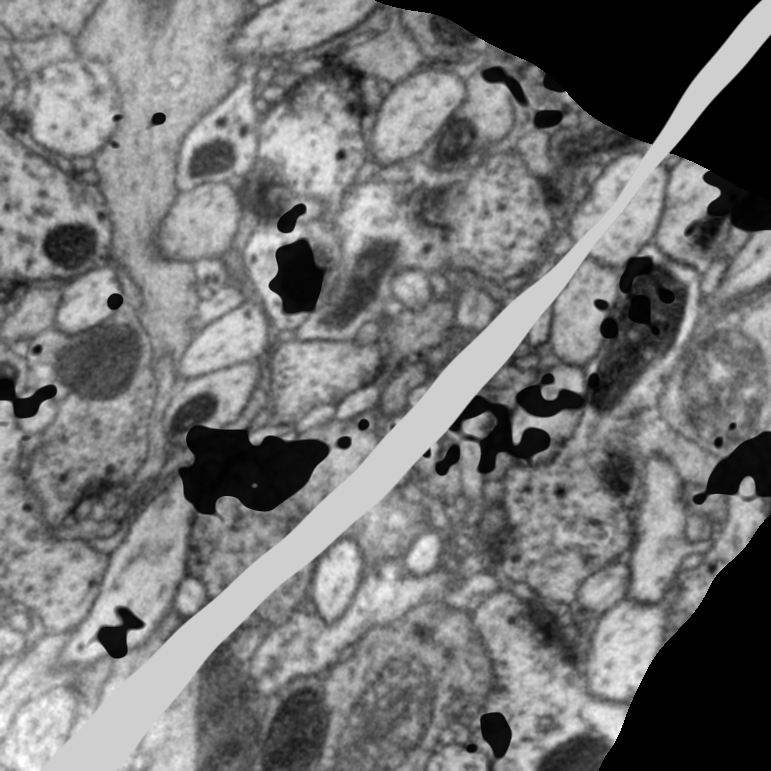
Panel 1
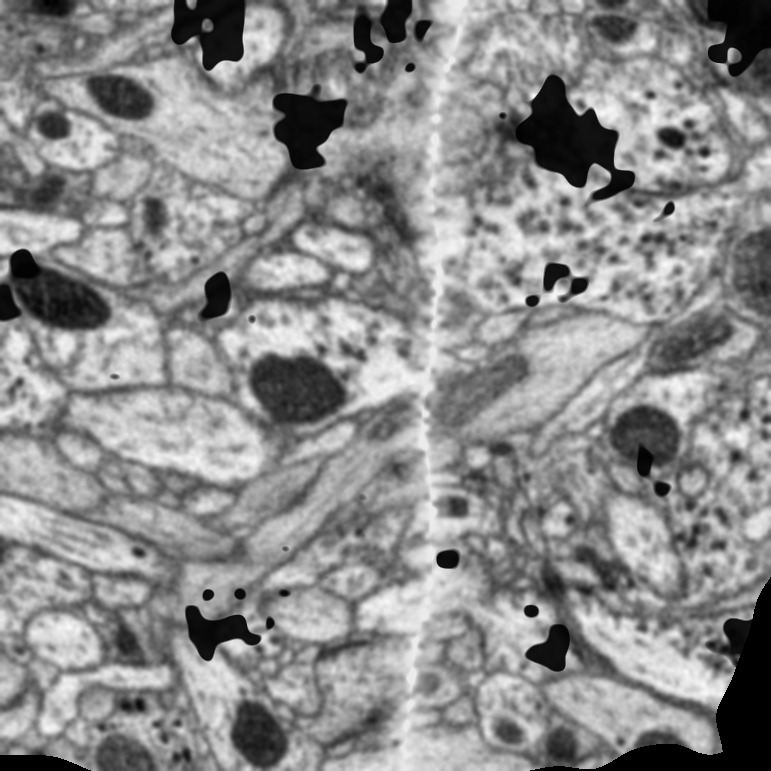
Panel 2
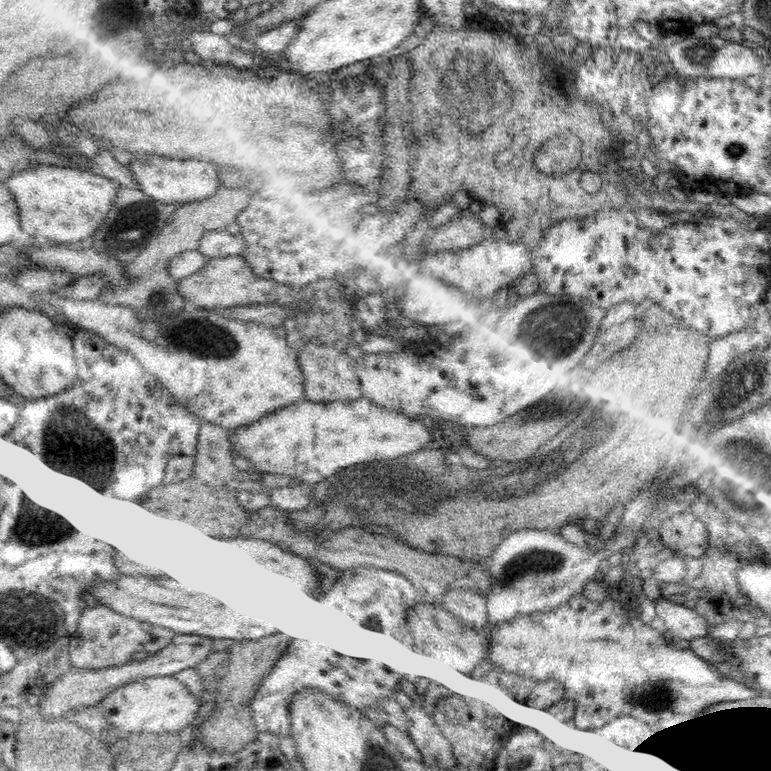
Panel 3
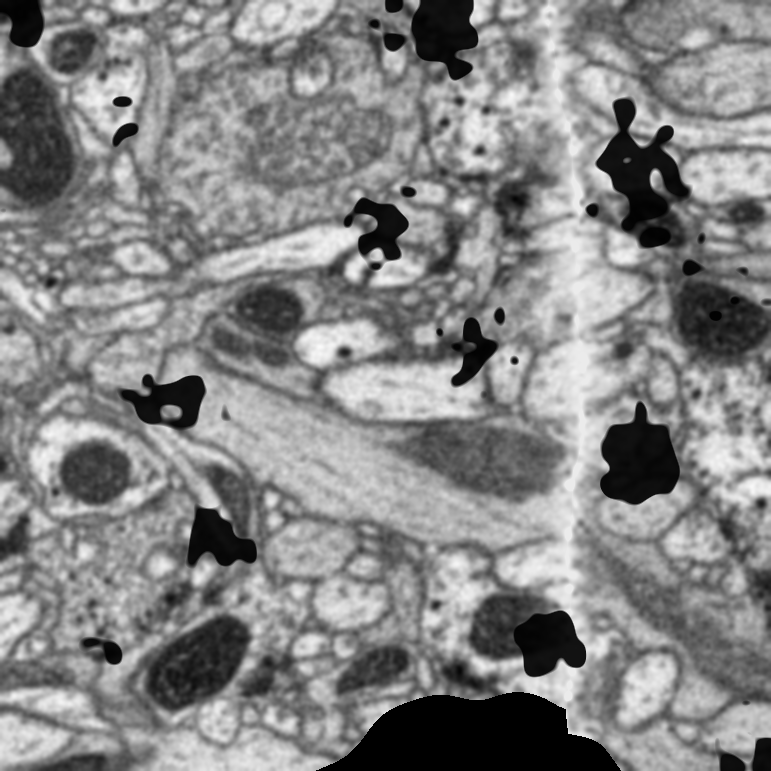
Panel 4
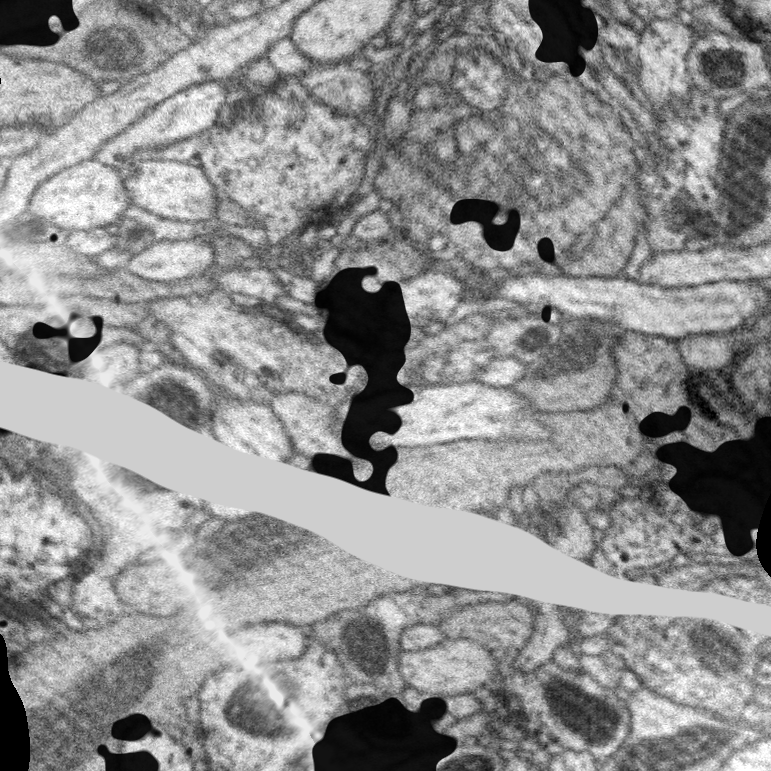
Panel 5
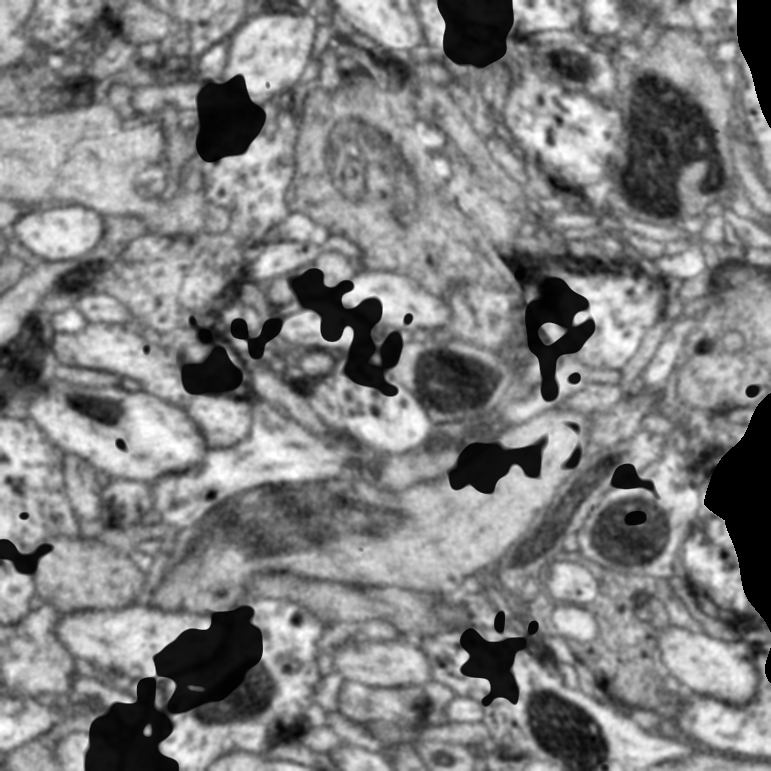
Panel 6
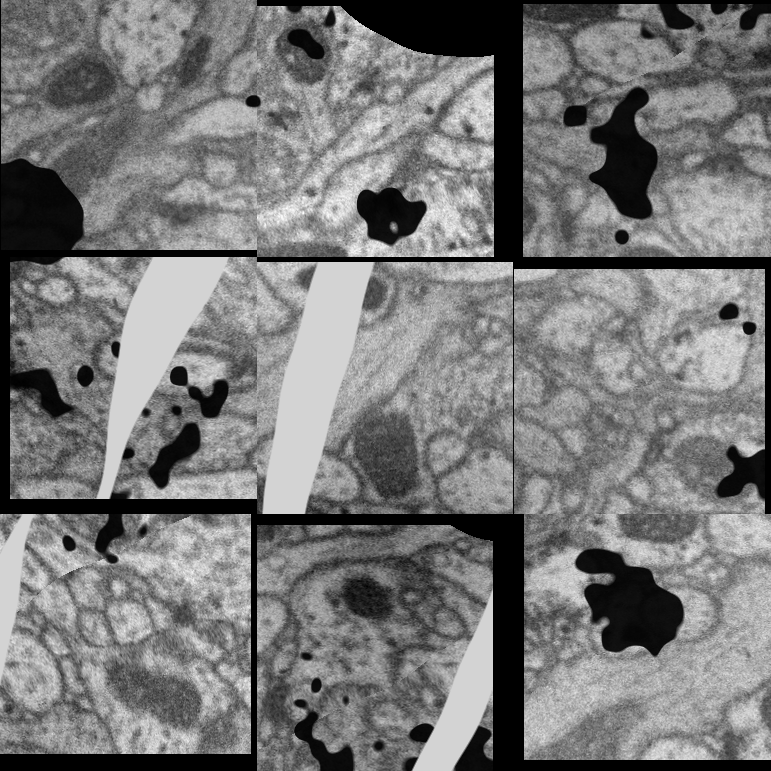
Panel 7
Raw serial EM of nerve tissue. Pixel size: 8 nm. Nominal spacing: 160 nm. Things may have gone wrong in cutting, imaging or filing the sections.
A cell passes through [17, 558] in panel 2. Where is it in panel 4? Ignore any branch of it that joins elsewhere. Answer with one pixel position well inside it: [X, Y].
[697, 537]

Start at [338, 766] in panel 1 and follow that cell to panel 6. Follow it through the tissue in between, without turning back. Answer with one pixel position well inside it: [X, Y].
[373, 161]

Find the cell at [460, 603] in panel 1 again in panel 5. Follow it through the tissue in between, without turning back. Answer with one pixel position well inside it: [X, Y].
[334, 83]

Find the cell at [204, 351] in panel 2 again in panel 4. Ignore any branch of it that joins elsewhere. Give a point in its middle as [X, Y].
[506, 366]

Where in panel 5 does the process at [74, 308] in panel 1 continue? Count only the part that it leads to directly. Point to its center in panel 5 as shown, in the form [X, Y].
[264, 642]

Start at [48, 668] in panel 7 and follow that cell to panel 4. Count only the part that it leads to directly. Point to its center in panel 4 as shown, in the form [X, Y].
[288, 6]

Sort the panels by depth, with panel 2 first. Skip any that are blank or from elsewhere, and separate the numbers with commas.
2, 3, 6, 4, 5, 7, 1

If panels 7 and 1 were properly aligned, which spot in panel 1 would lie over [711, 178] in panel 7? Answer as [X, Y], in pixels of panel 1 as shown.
[373, 363]

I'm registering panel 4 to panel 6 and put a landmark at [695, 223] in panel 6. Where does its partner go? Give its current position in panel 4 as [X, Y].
[13, 200]

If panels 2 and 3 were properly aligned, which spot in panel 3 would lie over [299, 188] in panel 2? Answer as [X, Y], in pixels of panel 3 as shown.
[409, 200]

